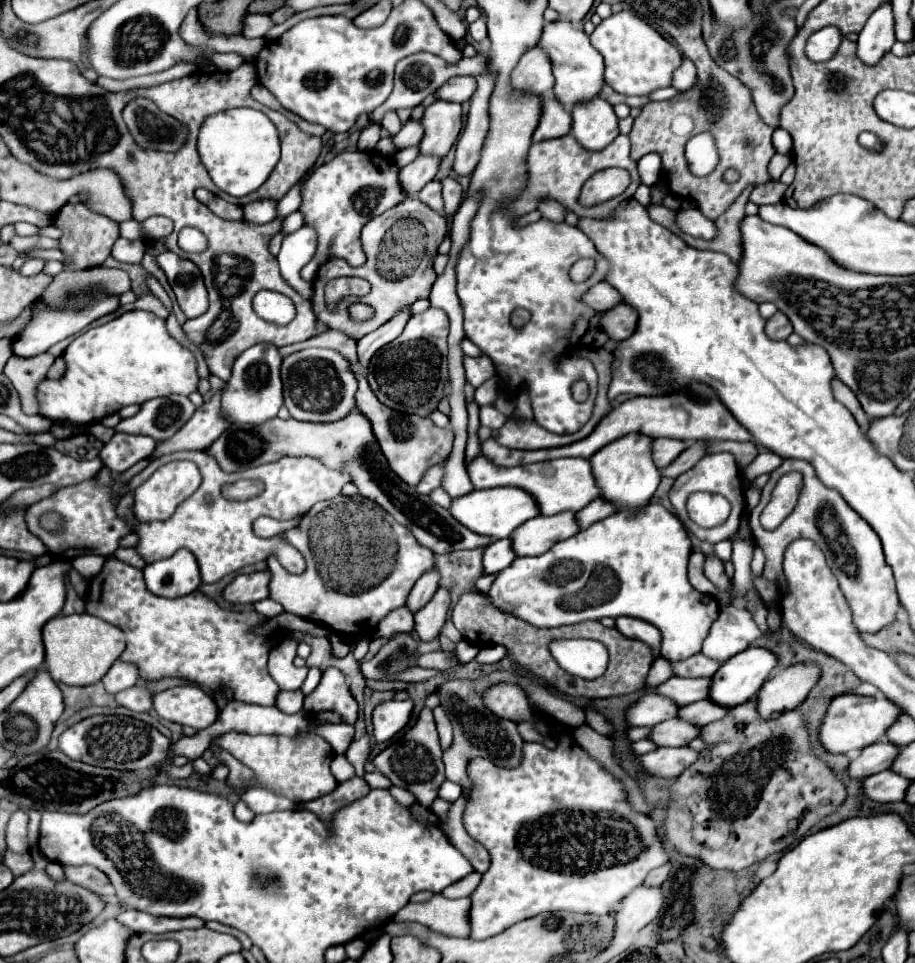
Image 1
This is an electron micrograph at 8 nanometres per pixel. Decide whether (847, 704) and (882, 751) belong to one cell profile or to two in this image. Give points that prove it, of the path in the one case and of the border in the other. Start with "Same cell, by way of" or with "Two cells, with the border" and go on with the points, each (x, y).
Two cells, with the border (862, 749), (864, 749), (864, 747), (868, 747), (868, 745), (872, 745), (872, 743), (884, 739)

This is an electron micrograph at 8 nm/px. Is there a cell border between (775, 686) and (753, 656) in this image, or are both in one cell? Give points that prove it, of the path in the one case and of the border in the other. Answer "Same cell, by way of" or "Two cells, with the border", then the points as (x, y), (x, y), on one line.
Two cells, with the border (753, 700), (760, 687), (765, 683), (765, 680), (778, 667)

